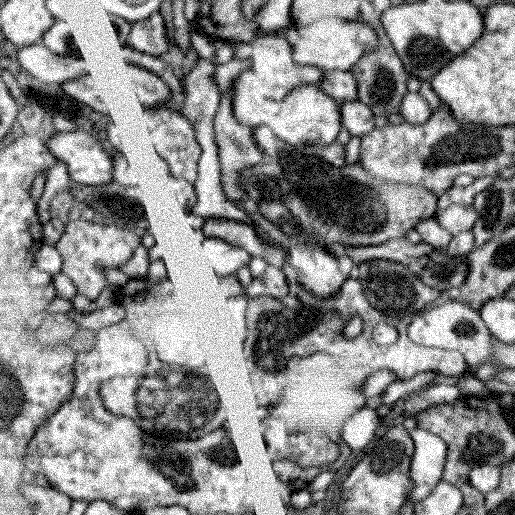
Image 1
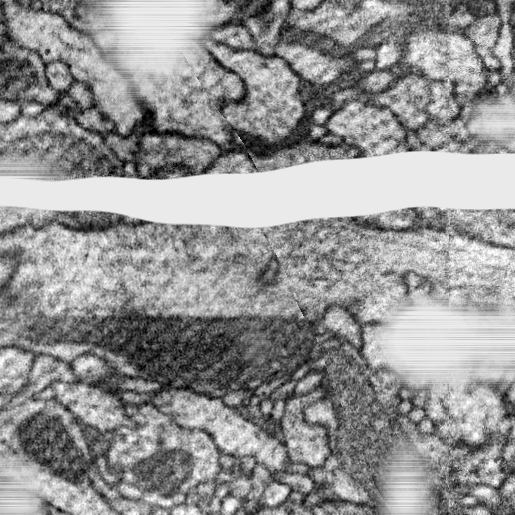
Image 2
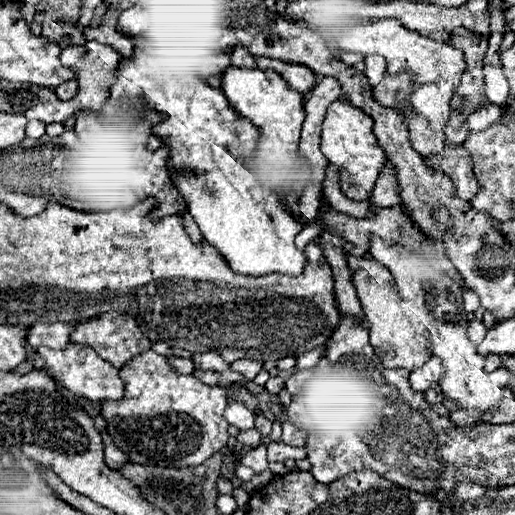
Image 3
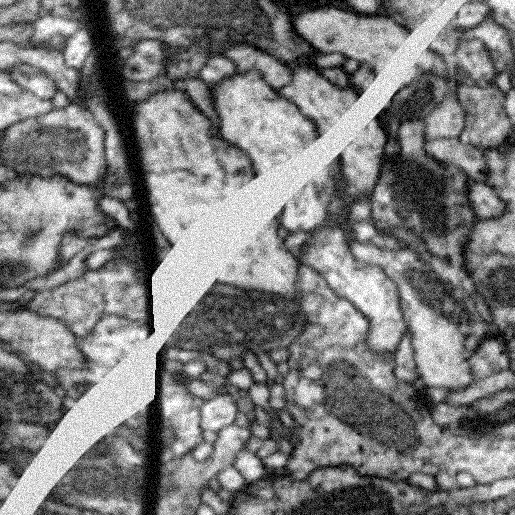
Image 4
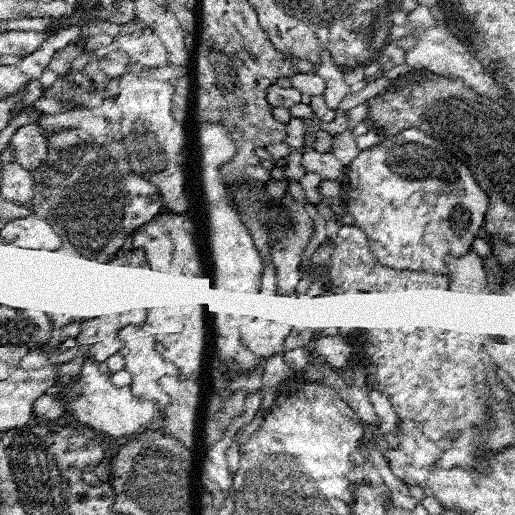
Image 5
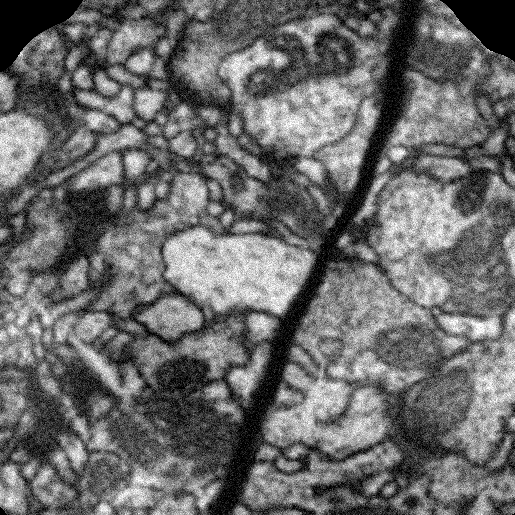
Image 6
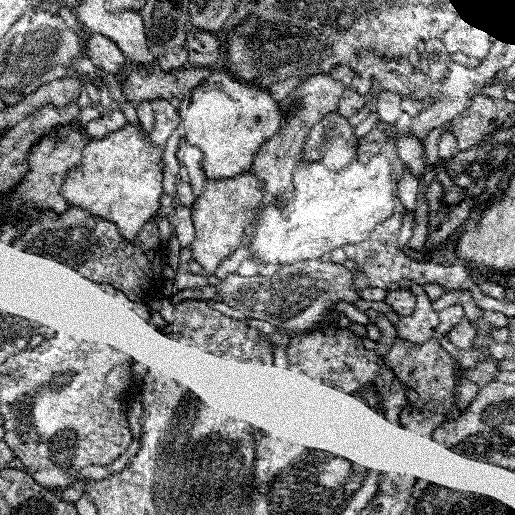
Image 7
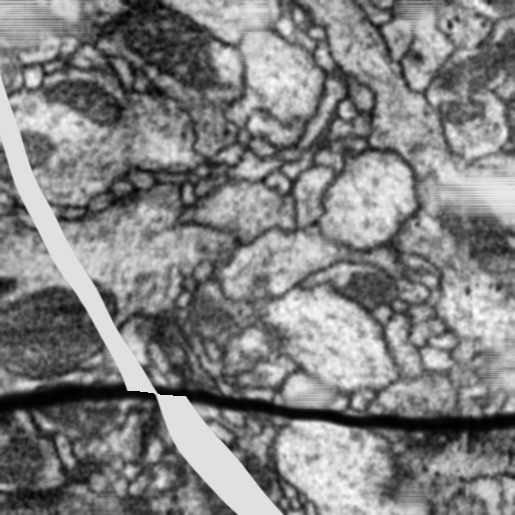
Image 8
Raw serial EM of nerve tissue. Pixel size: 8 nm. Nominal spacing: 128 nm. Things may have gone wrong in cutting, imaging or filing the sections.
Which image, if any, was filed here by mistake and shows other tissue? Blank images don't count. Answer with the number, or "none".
1

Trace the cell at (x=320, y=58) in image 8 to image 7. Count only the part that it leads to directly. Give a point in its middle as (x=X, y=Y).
(x=105, y=125)

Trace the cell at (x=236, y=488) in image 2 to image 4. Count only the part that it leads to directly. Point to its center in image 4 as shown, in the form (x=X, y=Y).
(x=251, y=467)

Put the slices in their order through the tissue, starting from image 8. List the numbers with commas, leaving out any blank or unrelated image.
8, 7, 6, 5, 4, 3, 2

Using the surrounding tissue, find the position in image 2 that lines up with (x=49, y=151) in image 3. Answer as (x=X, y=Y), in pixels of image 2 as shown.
(x=41, y=134)

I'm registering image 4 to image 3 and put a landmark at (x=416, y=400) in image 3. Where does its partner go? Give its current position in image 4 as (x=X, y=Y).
(x=403, y=400)

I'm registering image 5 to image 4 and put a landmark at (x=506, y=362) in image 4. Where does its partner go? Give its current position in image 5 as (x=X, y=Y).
(x=115, y=24)

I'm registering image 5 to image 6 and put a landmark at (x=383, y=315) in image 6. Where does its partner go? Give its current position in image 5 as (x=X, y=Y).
(x=215, y=420)

